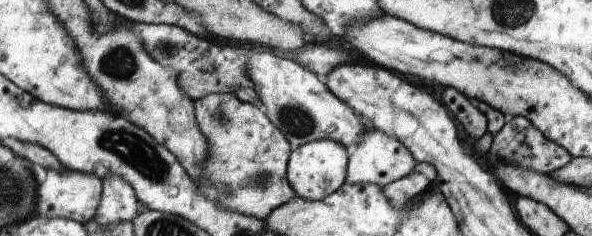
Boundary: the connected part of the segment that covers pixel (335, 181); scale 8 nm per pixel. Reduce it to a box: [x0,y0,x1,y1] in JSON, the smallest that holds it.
[287,140,346,201]

